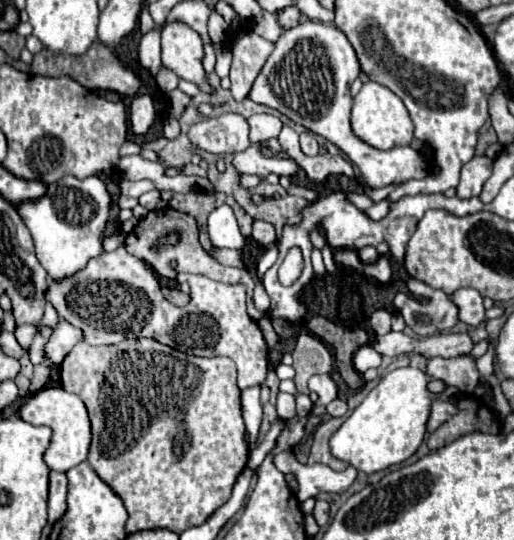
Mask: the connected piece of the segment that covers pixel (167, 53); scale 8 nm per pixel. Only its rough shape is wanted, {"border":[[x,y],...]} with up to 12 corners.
{"border":[[189,25],[161,31],[163,65],[213,93],[203,39]]}

